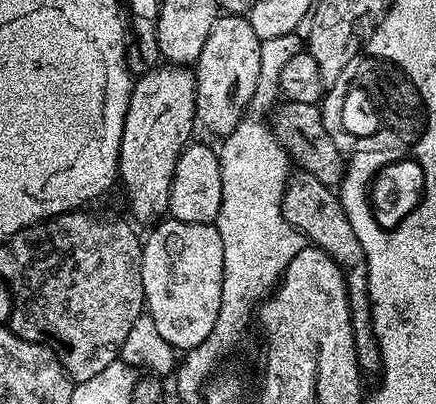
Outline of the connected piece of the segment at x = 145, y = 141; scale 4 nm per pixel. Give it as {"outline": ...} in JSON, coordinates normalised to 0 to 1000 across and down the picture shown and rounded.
{"outline":[[[360,158],[305,200],[298,257],[289,267],[289,307],[280,317],[271,450],[273,458],[284,458],[284,470],[294,478],[294,510],[305,530],[300,537],[314,552],[356,554],[385,530],[385,478],[399,416],[443,339],[440,312],[450,309],[450,188],[433,166]]]}

